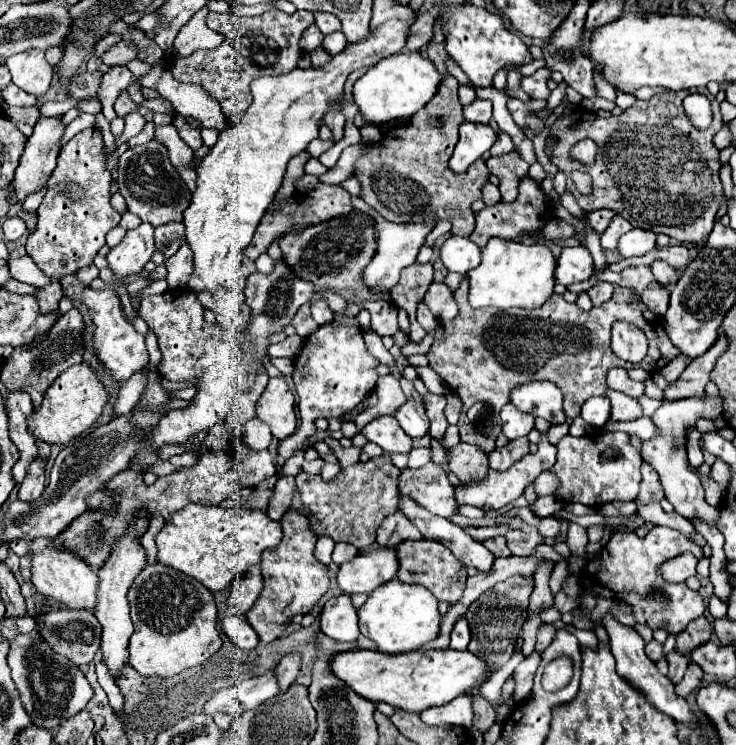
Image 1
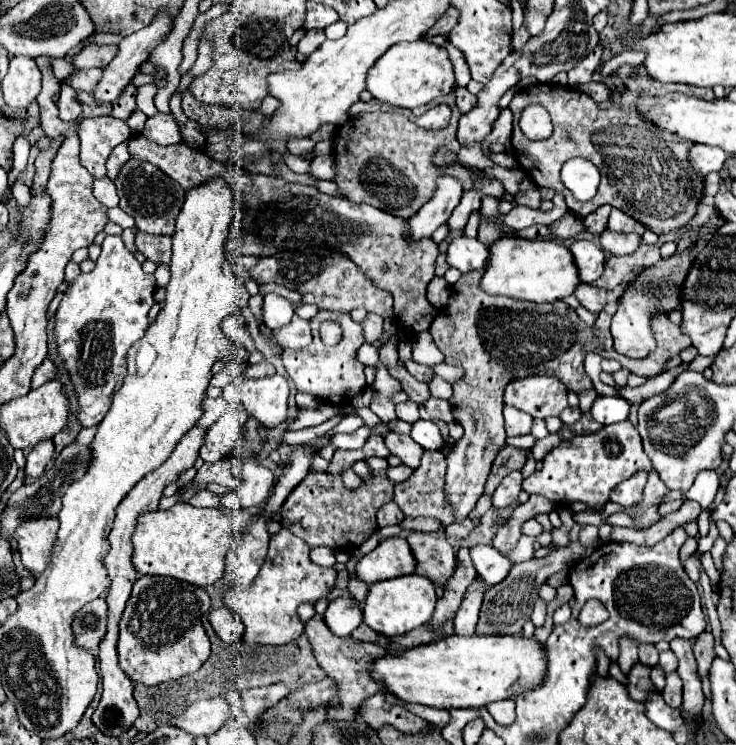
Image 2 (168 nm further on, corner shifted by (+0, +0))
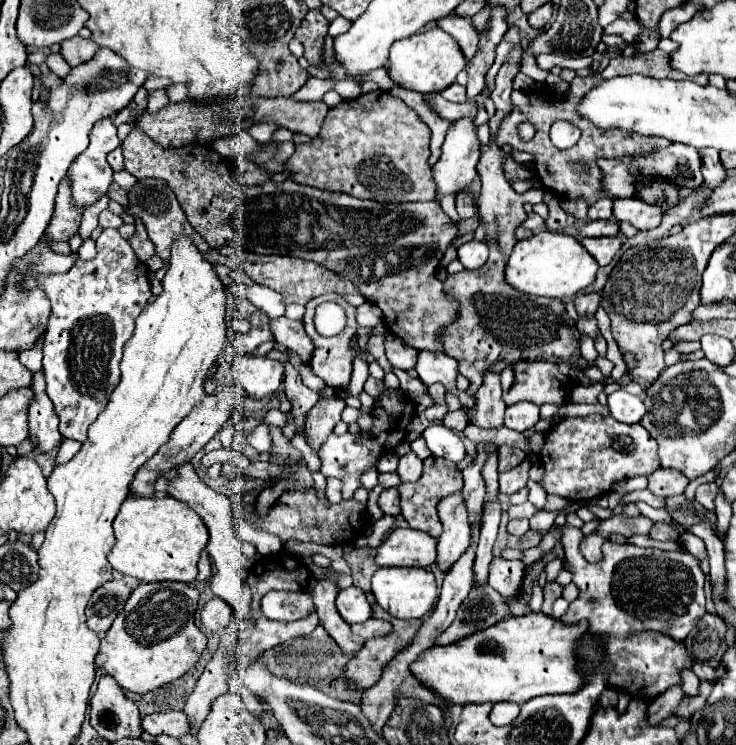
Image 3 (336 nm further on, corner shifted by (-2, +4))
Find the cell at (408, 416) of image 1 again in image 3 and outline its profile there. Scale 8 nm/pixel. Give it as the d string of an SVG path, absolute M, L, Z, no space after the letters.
M432 425L424 431L424 439L428 443L428 449L432 455L448 459L452 463L460 463L466 457L466 447L454 431L446 429L444 425Z

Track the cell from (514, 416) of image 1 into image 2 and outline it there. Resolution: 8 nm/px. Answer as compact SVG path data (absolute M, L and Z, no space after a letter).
M504 407L504 421L506 421L506 435L528 435L532 429L532 417L528 413L522 413L514 407Z

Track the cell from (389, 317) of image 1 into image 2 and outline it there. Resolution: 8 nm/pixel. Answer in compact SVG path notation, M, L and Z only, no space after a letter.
M368 313L368 317L366 317L364 323L362 323L366 341L370 341L370 343L378 341L378 339L382 337L382 333L384 333L384 327L382 327L382 325L384 325L384 319L382 319L382 317L378 317L378 315L374 315L374 313Z

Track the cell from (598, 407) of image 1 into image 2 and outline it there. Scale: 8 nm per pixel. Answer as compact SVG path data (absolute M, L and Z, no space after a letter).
M596 397L596 401L590 407L590 415L600 425L610 425L618 421L626 421L628 417L628 401L618 397Z

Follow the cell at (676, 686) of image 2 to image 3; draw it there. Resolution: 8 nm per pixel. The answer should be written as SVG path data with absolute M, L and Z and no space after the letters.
M674 685L672 689L668 689L664 695L656 697L652 703L646 705L646 713L648 713L648 719L650 719L650 725L658 725L662 719L670 717L674 707L680 703L682 699L682 687L680 685Z

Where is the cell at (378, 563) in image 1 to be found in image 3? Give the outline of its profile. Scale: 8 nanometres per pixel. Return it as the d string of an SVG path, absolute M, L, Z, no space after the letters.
M396 527L378 547L380 567L430 567L436 561L436 539L424 531Z

